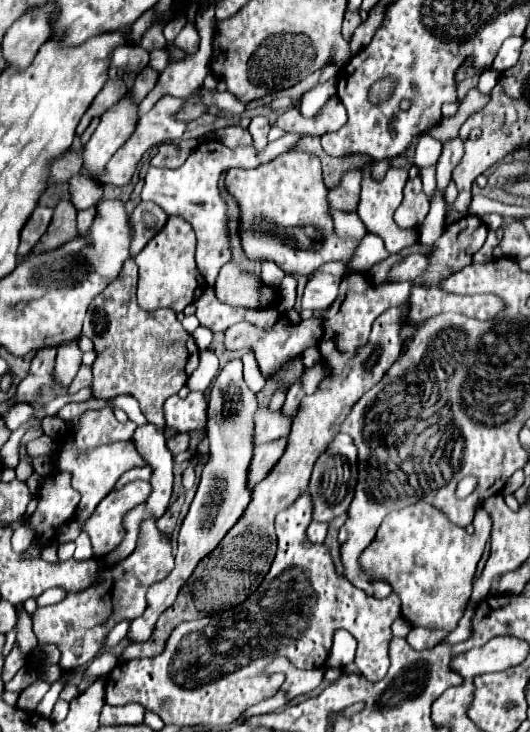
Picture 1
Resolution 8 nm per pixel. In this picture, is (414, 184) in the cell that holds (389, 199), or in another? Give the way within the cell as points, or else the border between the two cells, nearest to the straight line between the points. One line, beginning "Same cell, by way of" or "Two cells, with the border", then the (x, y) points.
Two cells, with the border (408, 179), (403, 189), (403, 200), (395, 211), (394, 220), (404, 230), (418, 228)

